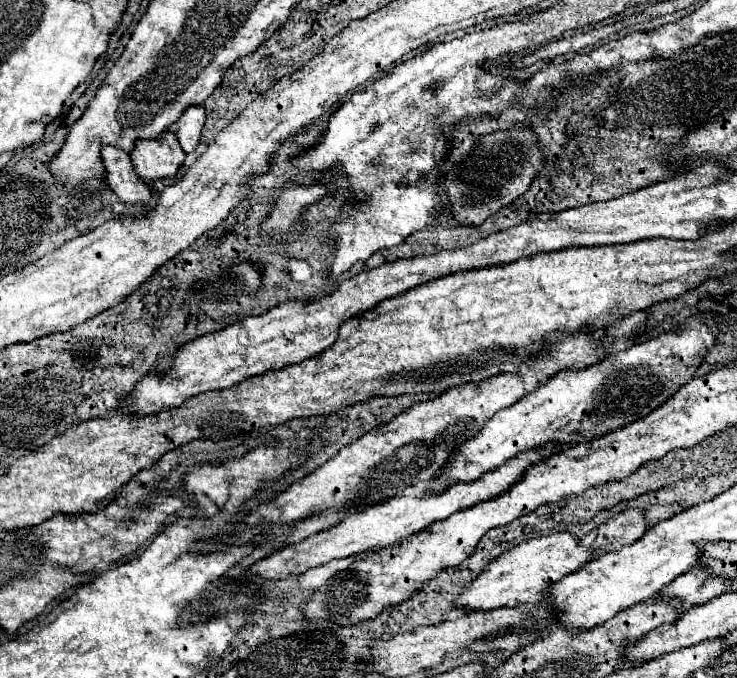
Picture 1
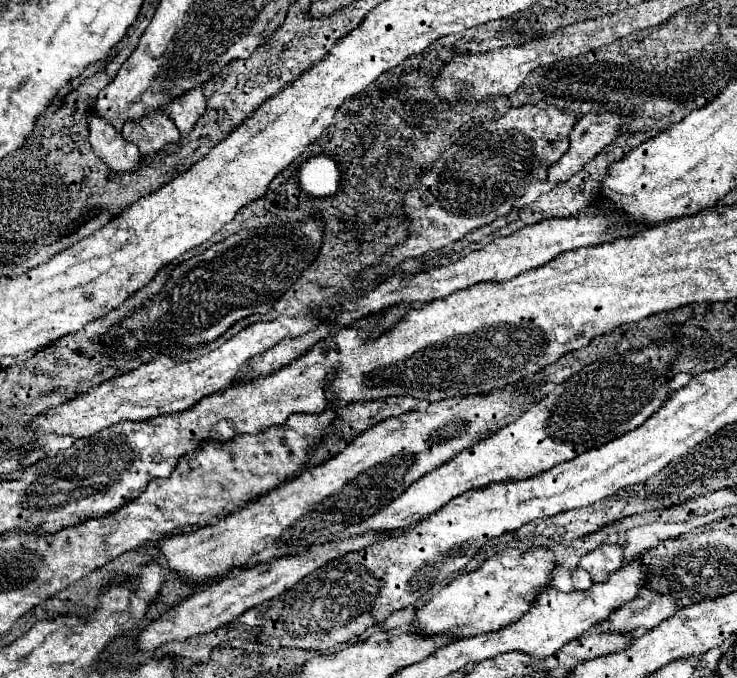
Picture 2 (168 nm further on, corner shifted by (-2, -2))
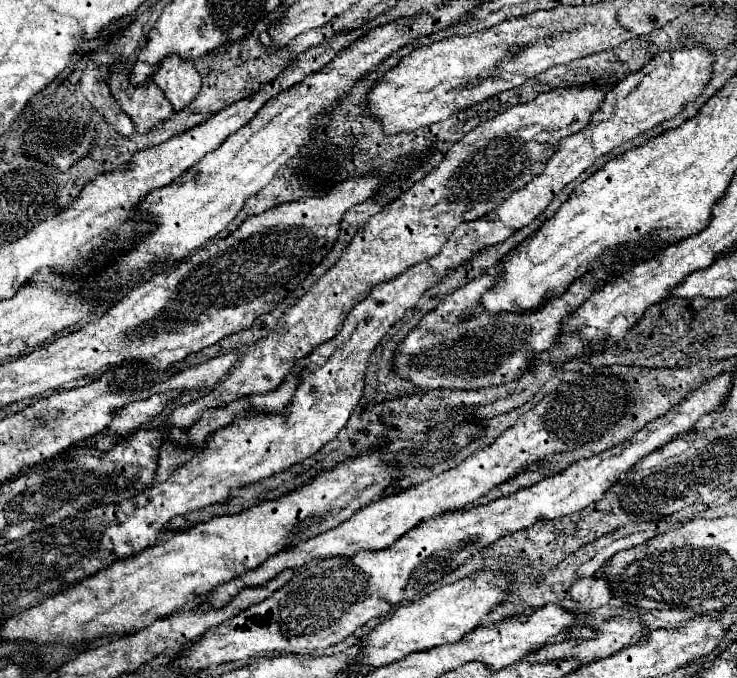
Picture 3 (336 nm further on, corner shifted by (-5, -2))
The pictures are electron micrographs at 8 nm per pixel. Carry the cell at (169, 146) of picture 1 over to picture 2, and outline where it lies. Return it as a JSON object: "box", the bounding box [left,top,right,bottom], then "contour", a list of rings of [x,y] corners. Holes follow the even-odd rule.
{"box":[121,112,181,154],"contour":[[[145,112],[141,120],[123,124],[121,134],[125,140],[135,142],[141,154],[155,154],[163,150],[165,144],[177,142],[181,138],[177,126],[173,120],[169,120],[169,116],[165,116],[165,112]]]}

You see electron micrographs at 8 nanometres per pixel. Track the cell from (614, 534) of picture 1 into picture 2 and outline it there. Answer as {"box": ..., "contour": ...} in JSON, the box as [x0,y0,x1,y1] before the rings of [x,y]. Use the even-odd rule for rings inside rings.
{"box":[579,544,623,582],"contour":[[[601,544],[597,550],[585,554],[579,560],[579,568],[589,572],[593,582],[601,582],[605,580],[605,576],[609,576],[609,572],[621,568],[621,558],[623,548],[619,548],[617,544]]]}

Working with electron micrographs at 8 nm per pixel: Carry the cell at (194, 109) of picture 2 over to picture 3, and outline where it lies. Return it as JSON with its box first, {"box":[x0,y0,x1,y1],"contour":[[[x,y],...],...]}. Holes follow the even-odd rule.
{"box":[152,56,202,112],"contour":[[[178,56],[164,58],[152,78],[172,102],[176,112],[184,110],[200,94],[202,88],[202,80],[194,68],[194,62],[184,62]]]}

